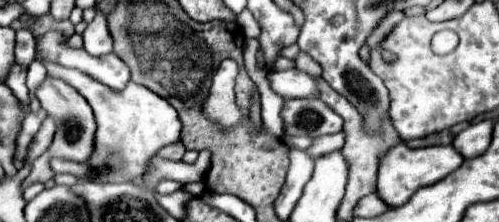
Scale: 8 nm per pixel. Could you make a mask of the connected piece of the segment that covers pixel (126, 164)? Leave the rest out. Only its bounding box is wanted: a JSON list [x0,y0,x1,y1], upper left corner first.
[44,63,182,183]

